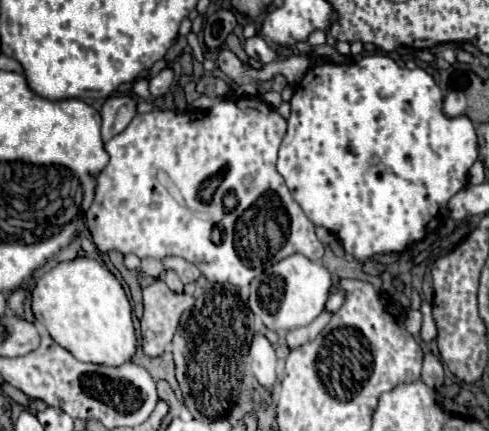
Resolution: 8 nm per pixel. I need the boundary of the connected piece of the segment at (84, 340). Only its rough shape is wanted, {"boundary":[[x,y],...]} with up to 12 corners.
{"boundary":[[97,260],[57,264],[33,314],[81,362],[137,352],[129,298]]}

